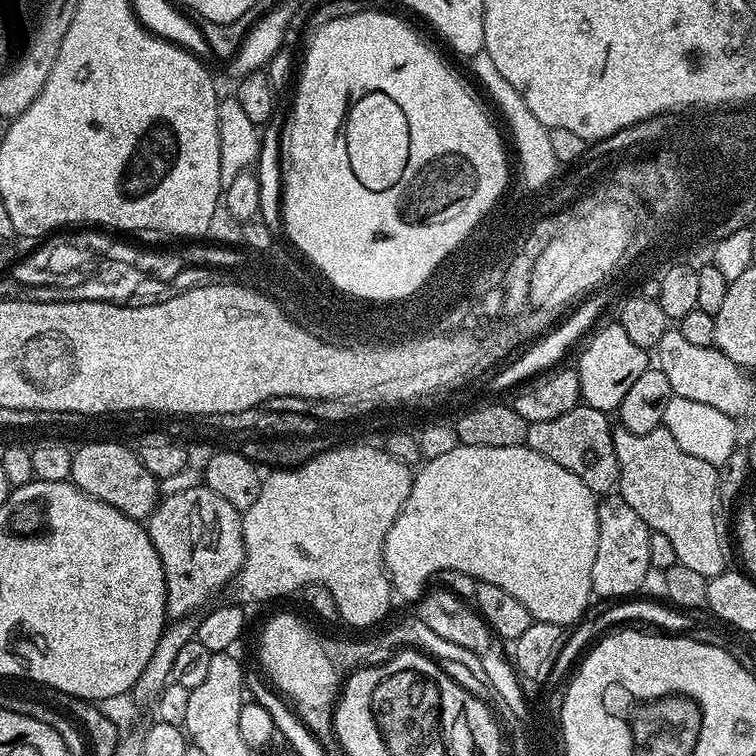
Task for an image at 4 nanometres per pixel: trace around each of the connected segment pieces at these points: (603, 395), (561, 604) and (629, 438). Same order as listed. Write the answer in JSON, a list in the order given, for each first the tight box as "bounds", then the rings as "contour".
[{"bounds":[574,322,650,414],"contour":[[[608,322],[605,328],[599,328],[587,337],[588,345],[581,350],[580,361],[575,361],[574,367],[580,379],[583,403],[602,413],[612,414],[619,409],[622,398],[626,398],[627,392],[630,391],[630,386],[634,386],[637,378],[650,366],[650,356],[645,349],[630,342],[620,323]]]},{"bounds":[384,446,598,626],"contour":[[[457,446],[450,454],[442,454],[433,460],[424,460],[413,475],[410,494],[398,514],[394,518],[394,526],[384,539],[384,570],[392,581],[392,590],[397,597],[404,600],[419,601],[429,587],[428,579],[439,577],[442,570],[462,570],[462,574],[470,574],[478,582],[490,582],[506,590],[513,598],[518,598],[526,610],[530,610],[533,621],[554,622],[571,626],[588,608],[588,599],[593,599],[592,575],[594,574],[594,554],[598,554],[598,514],[596,513],[597,497],[570,470],[558,466],[558,462],[550,462],[542,458],[527,446],[515,448],[483,448],[482,446]]]},{"bounds":[612,426,734,578],"contour":[[[662,426],[650,430],[650,434],[630,434],[630,430],[617,427],[613,431],[612,441],[620,467],[619,496],[630,502],[630,506],[634,506],[638,518],[646,522],[648,529],[664,535],[674,545],[676,562],[682,566],[690,566],[690,570],[709,578],[729,571],[728,555],[733,555],[734,548],[730,543],[729,521],[724,521],[726,501],[720,494],[720,473],[717,465],[702,462],[702,458],[686,454],[686,450],[682,450],[682,446],[674,442],[670,430]]]}]

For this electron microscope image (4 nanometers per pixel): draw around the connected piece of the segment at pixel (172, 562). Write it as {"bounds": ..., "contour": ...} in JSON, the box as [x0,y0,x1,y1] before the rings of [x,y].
{"bounds":[146,486,244,618],"contour":[[[203,486],[170,494],[157,503],[146,527],[162,562],[169,617],[188,618],[199,613],[207,600],[214,599],[227,584],[235,581],[244,565],[243,525],[240,511],[230,506],[226,498]]]}

